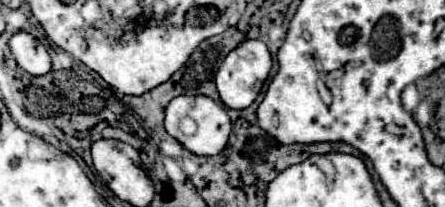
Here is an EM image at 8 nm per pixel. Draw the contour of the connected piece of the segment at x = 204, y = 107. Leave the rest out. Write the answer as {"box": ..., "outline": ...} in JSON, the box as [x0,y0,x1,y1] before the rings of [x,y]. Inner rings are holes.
{"box":[165,96,231,156],"outline":[[[177,96],[165,108],[165,130],[175,140],[179,140],[183,144],[183,148],[187,148],[189,152],[193,152],[197,156],[215,156],[227,144],[227,138],[229,138],[229,132],[231,132],[231,120],[227,116],[227,110],[211,98],[205,98],[205,96]],[[183,118],[191,118],[197,124],[197,130],[191,136],[183,134],[181,128],[179,128]]]}

